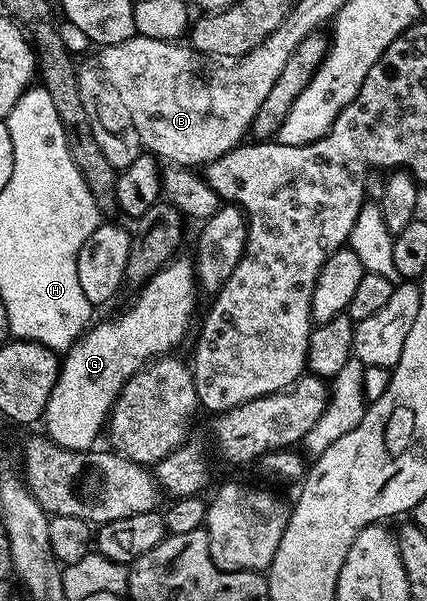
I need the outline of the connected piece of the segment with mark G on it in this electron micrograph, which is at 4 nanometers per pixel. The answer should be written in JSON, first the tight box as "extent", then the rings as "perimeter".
{"extent":[43,258,199,452],"perimeter":[[[174,258],[156,272],[145,284],[140,285],[137,301],[126,312],[121,312],[117,320],[105,320],[102,324],[94,323],[61,360],[61,369],[57,375],[55,386],[51,390],[51,398],[45,407],[43,417],[44,435],[56,442],[61,448],[72,452],[88,452],[94,447],[97,435],[102,435],[106,427],[109,413],[117,402],[117,395],[123,390],[126,382],[144,368],[146,364],[174,351],[173,348],[185,336],[189,323],[193,320],[193,311],[197,308],[199,285],[197,273],[192,259]]]}

